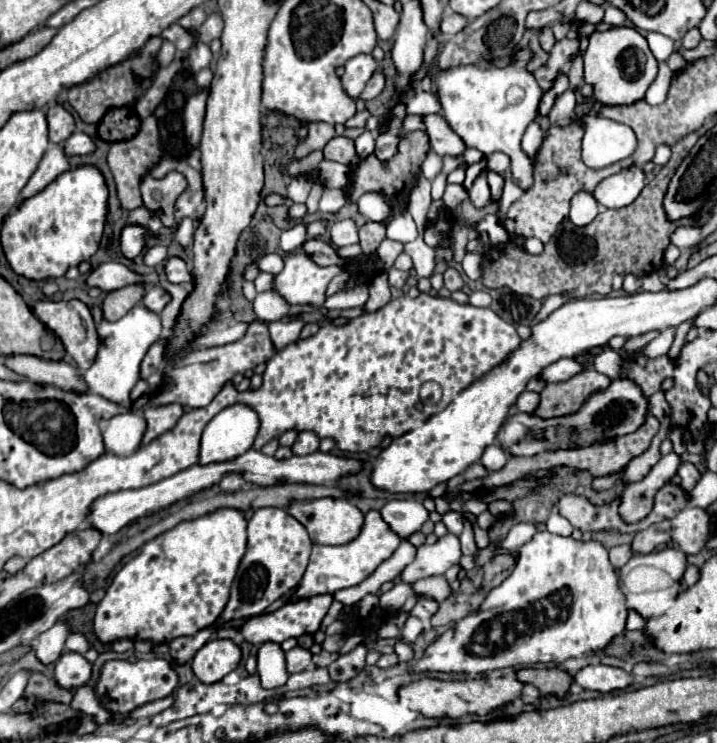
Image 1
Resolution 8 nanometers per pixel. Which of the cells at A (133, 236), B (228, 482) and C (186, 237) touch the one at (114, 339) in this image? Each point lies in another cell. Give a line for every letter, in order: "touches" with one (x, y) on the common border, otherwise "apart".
A: apart
B: apart
C: apart

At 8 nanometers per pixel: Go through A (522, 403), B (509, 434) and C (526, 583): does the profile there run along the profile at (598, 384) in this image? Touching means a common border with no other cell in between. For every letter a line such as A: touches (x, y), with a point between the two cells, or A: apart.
A: touches (538, 403)
B: touches (574, 411)
C: apart

